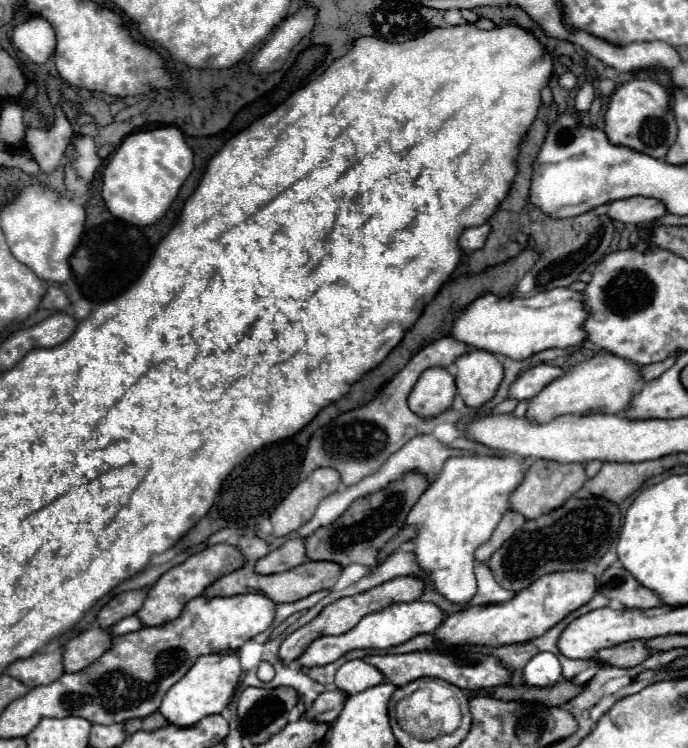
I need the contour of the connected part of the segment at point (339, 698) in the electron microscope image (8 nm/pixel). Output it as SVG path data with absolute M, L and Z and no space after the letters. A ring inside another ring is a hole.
M325 690L323 694L319 694L315 704L311 706L309 716L317 722L327 722L329 724L341 714L345 698L347 698L347 694L343 690Z

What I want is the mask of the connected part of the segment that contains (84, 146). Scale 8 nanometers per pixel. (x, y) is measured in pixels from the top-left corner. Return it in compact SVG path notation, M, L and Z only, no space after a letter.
M79 136L75 140L75 162L73 168L77 170L77 174L85 180L93 180L93 172L99 170L99 156L97 156L97 148L91 136Z

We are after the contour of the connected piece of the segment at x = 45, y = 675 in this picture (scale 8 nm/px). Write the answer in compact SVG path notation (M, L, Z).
M63 648L55 652L39 652L27 660L17 660L9 666L7 674L29 684L31 688L41 684L51 684L63 676Z

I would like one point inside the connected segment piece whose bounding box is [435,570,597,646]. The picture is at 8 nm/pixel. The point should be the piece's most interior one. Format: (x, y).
(535, 609)

